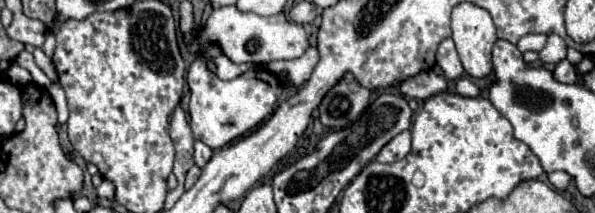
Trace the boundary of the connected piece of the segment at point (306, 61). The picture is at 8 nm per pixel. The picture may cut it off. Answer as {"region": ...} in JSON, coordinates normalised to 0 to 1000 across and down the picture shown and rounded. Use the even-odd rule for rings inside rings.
{"region":[[[518,225],[511,244],[511,263],[504,263],[504,272],[484,282],[484,291],[454,291],[450,319],[461,329],[461,338],[474,338],[477,329],[494,404],[508,404],[521,366],[531,291],[534,291],[534,235],[531,225]]]}

